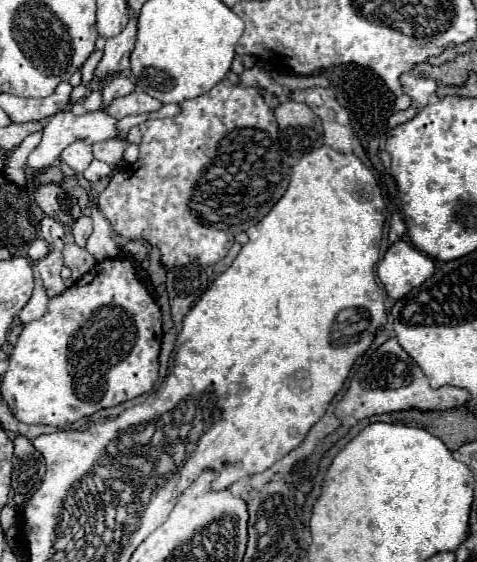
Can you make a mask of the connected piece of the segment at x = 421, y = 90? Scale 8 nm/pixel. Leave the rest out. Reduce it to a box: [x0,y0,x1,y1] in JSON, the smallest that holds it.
[401,74,437,106]

